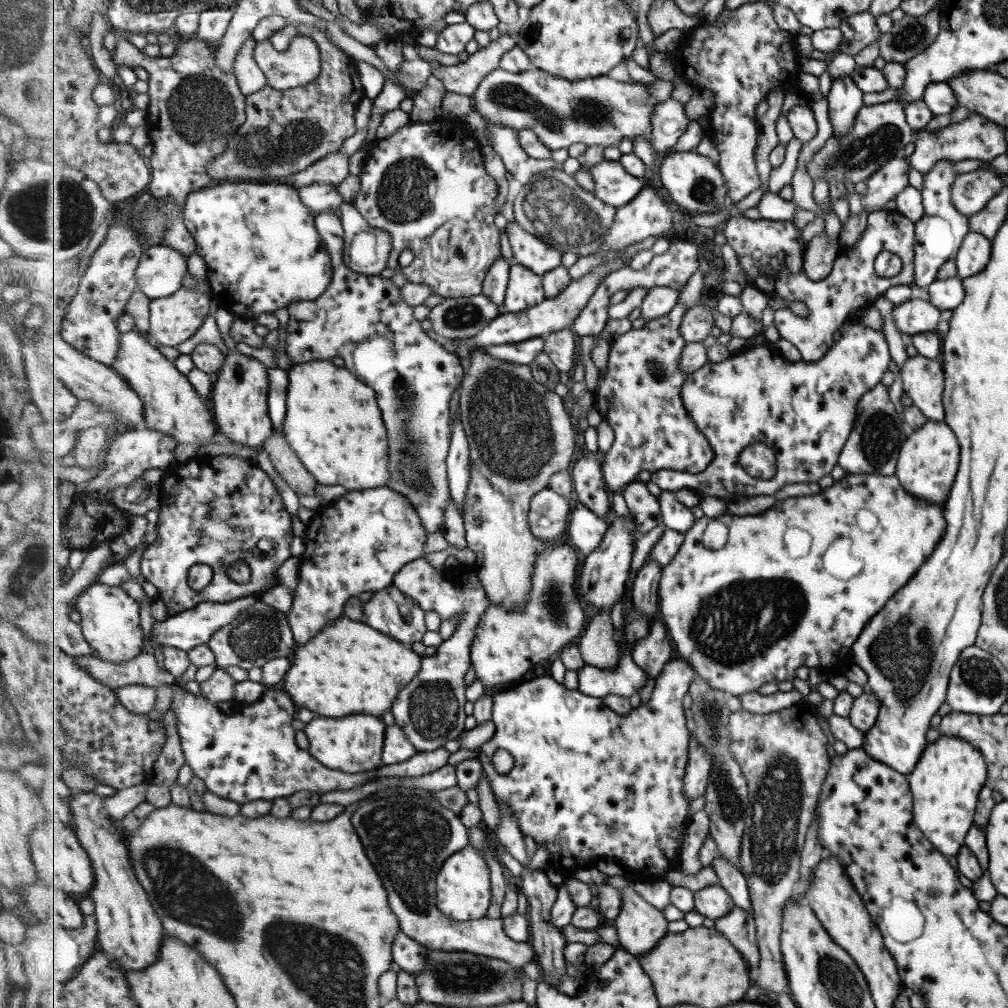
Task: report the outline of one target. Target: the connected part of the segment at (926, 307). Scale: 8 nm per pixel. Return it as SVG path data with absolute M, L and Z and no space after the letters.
M909 299L892 308L892 321L902 337L934 331L939 311L929 301Z

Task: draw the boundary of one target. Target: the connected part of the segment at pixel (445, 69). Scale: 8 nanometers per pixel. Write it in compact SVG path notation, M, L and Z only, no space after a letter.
M507 32L496 41L491 41L489 46L479 48L464 63L445 66L431 61L432 74L443 82L448 91L472 97L486 76L499 68L503 55L513 50L515 45L515 40Z

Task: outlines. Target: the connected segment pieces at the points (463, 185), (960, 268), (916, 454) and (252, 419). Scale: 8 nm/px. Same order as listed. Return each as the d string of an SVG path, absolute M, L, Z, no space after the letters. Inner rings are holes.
M441 120L434 122L410 122L394 132L393 135L385 139L378 140L369 152L369 159L365 162L364 169L358 176L360 178L360 189L356 194L353 204L358 211L369 221L369 226L375 230L383 230L392 238L392 253L389 258L388 268L395 272L401 272L408 276L408 281L417 284L428 284L432 286L432 292L440 294L446 299L463 298L484 294L484 282L491 265L501 257L501 232L495 224L495 214L499 212L497 208L497 196L499 196L499 186L493 176L487 174L485 162L483 162L483 150L481 144L474 138L469 129L464 128L458 120ZM403 250L411 250L415 257L407 267L401 267L399 256Z
M974 231L968 232L952 258L959 279L983 270L991 254L990 239Z
M926 421L917 430L912 431L898 453L894 476L899 485L911 494L929 504L942 506L950 494L953 479L958 470L959 445L955 436L944 422Z
M218 307L213 317L228 352L226 364L217 373L216 383L212 385L211 390L214 404L212 411L218 432L234 444L249 446L252 449L261 446L264 449L267 440L276 430L270 417L270 403L268 402L270 397L269 369L263 362L251 356L244 356L237 350L237 343L229 333L230 326L235 319L229 310Z

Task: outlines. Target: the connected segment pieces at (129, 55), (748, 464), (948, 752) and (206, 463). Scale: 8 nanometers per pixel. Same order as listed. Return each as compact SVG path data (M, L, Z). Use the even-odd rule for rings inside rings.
M196 38L186 41L175 40L176 49L170 57L151 58L150 55L133 46L129 40L120 40L111 53L116 70L119 64L126 64L131 68L143 67L148 72L148 96L150 103L147 106L145 125L148 128L148 138L153 145L153 153L149 159L152 168L152 181L148 187L152 200L161 200L161 208L170 218L170 229L165 235L165 244L175 244L186 257L195 253L195 238L187 228L184 221L184 206L187 197L199 189L215 185L214 178L207 172L207 165L214 164L215 158L224 153L229 146L231 137L234 137L239 128L247 120L247 97L241 92L237 77L230 72L225 72L218 66L217 56L220 44L210 44L206 39Z
M763 443L749 445L743 450L740 463L755 478L769 480L777 475L776 453Z
M940 734L922 750L913 770L906 775L912 794L912 821L923 836L948 859L964 845L964 838L974 824L973 813L980 788L986 784L987 767L970 742L957 736Z
M196 455L192 459L178 463L163 470L160 485L160 513L156 525L158 537L146 547L140 560L141 574L159 589L158 598L164 603L168 616L195 608L201 602L228 603L245 595L254 595L267 587L268 581L279 571L283 564L292 558L293 520L285 510L285 504L279 496L275 482L265 470L261 470L251 459L239 456ZM259 540L273 543L274 555L266 555L257 550ZM235 562L244 562L250 568L250 580L245 583L229 578L229 568ZM196 564L205 564L212 568L214 576L201 591L189 586L189 570Z

